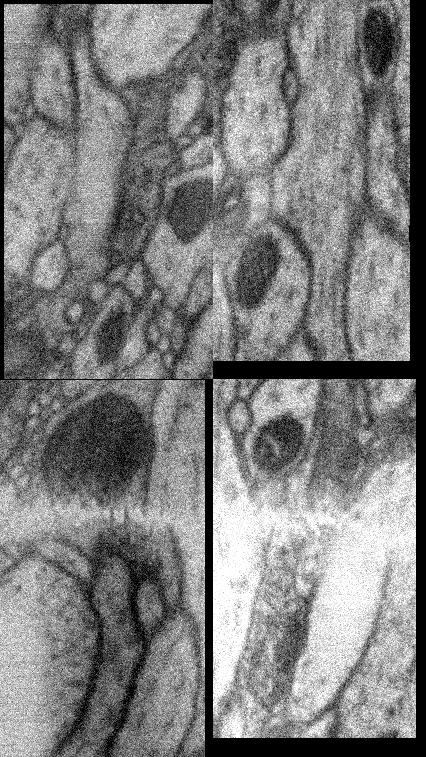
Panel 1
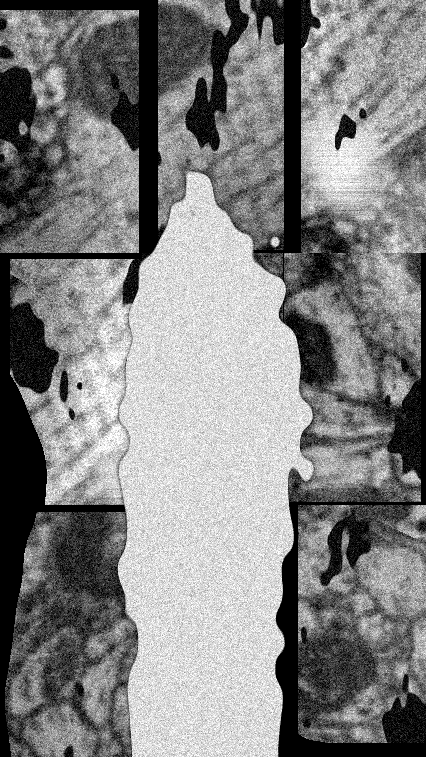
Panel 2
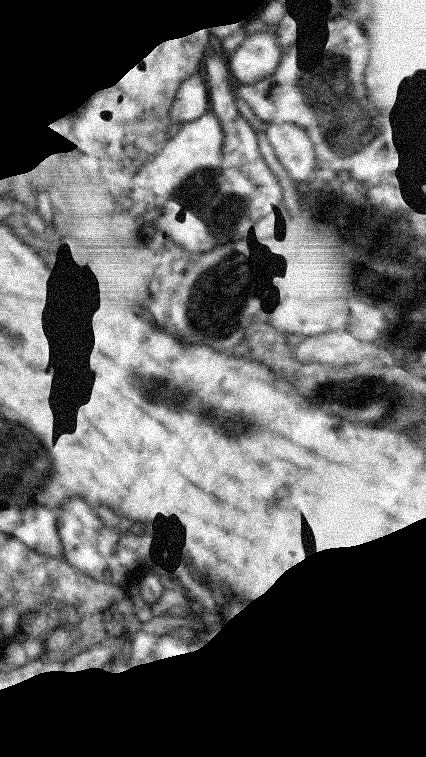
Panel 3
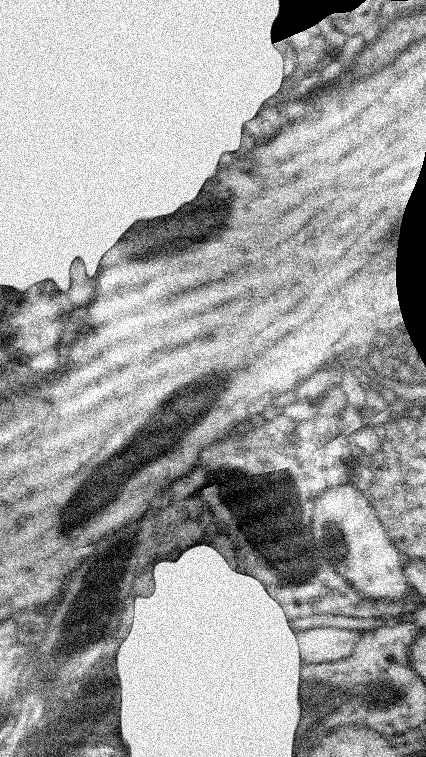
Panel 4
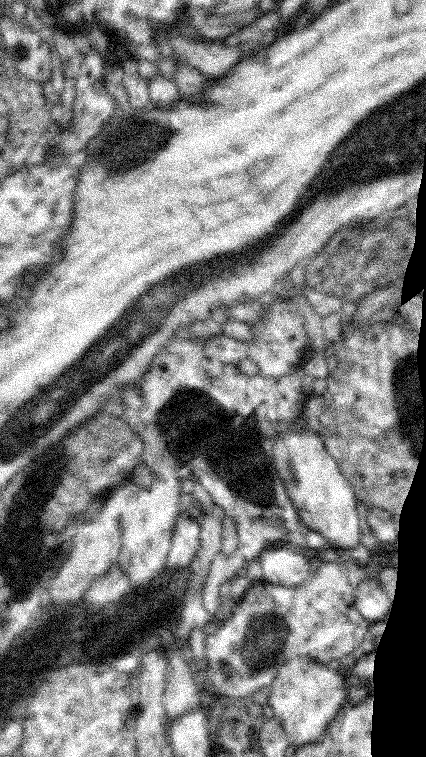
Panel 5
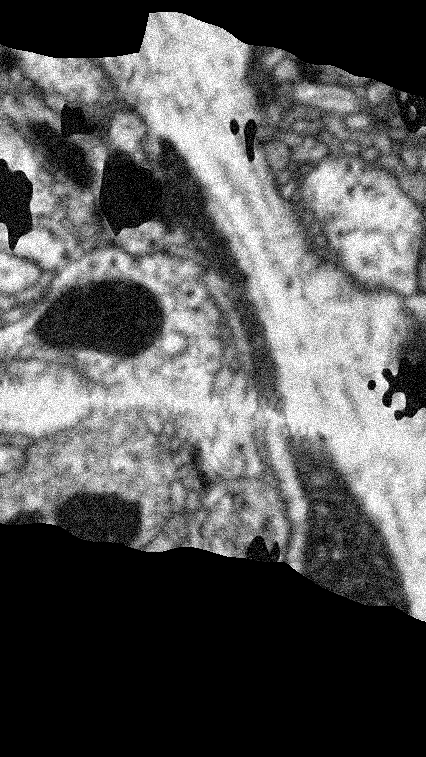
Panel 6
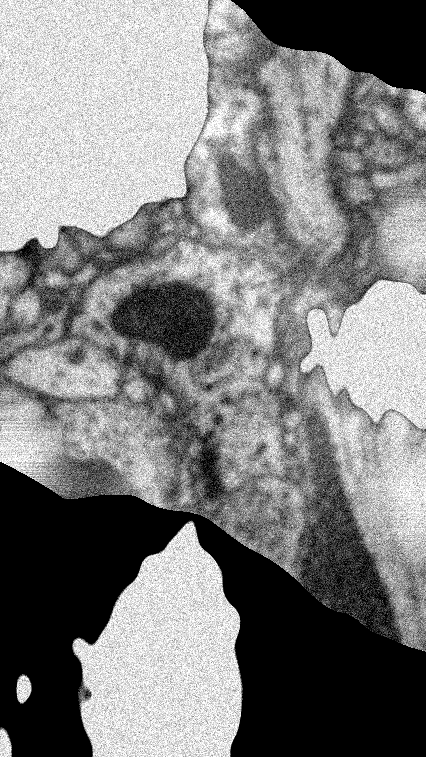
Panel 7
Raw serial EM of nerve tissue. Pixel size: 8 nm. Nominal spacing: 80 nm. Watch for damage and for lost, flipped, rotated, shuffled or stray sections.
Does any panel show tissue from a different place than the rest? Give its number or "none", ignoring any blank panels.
1

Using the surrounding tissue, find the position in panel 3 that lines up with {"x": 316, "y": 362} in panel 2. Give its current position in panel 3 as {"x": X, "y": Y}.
{"x": 200, "y": 186}

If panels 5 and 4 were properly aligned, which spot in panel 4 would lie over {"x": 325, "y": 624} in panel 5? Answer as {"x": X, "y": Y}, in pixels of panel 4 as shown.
{"x": 381, "y": 698}

